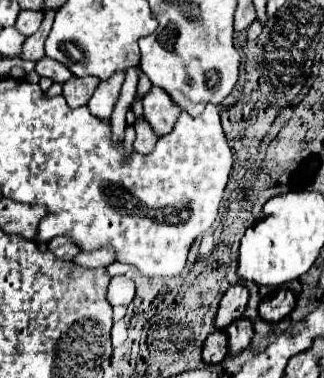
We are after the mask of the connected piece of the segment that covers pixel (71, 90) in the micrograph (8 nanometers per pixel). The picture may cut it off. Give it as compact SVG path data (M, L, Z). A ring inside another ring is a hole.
M72 76L68 82L64 82L64 92L62 92L62 96L70 102L72 108L84 106L84 104L88 104L90 96L94 94L98 82L100 82L100 80L98 80L96 76L84 76L84 78Z

